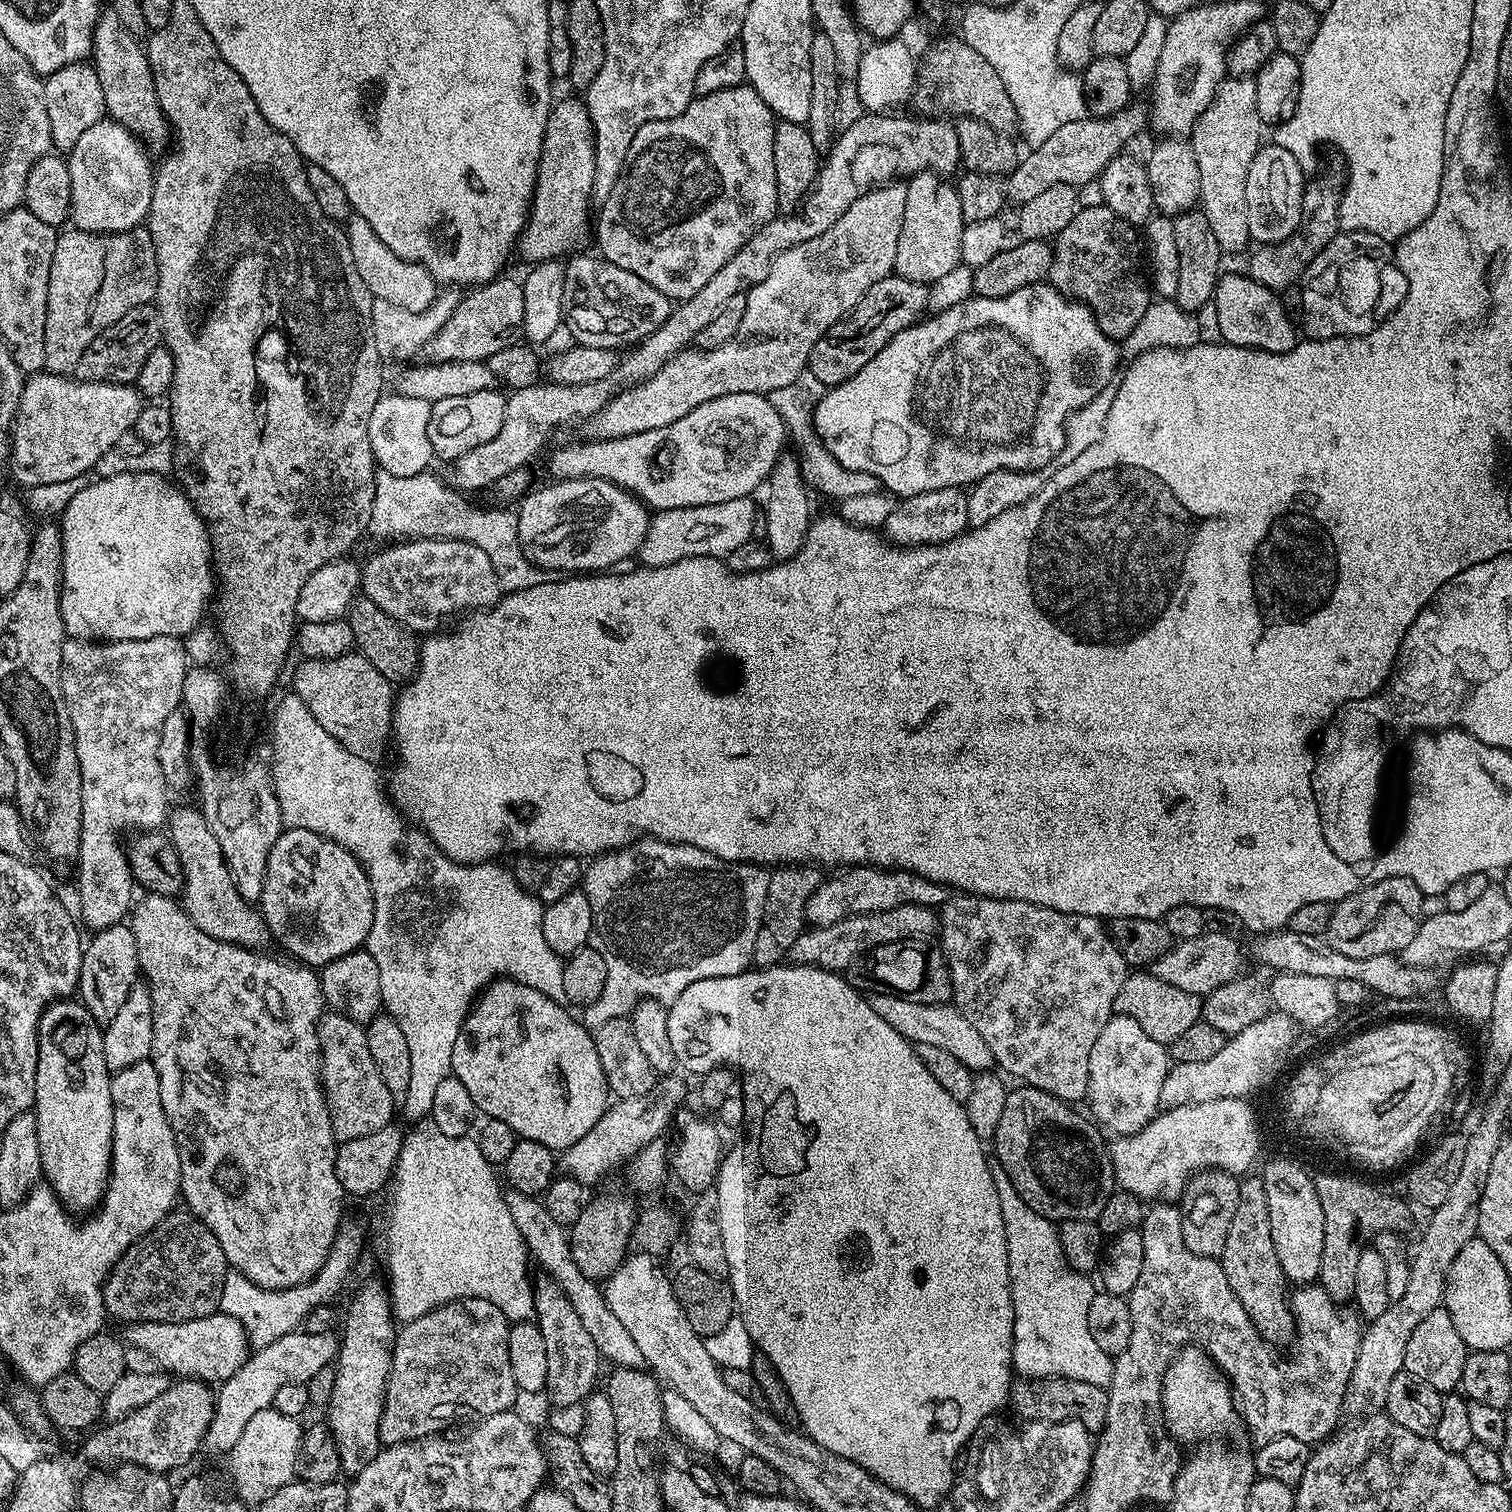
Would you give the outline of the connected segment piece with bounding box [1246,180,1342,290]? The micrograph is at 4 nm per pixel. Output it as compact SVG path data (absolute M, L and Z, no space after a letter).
M1316 180L1307 185L1302 198L1302 218L1295 234L1280 244L1261 244L1256 253L1248 260L1247 275L1253 280L1262 282L1262 286L1273 290L1283 290L1297 283L1305 270L1318 258L1318 254L1331 242L1340 226L1341 185L1332 180Z

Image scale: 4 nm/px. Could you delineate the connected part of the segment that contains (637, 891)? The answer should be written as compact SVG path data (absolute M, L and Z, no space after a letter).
M651 838L633 840L627 848L617 848L614 852L606 852L602 856L589 859L584 869L582 891L586 894L586 898L590 898L590 910L592 911L590 946L594 950L598 950L598 954L602 954L602 959L606 961L606 987L602 989L602 998L598 998L593 1004L587 1005L583 1009L582 1023L584 1027L595 1030L598 1026L610 1022L610 1018L628 1016L641 1000L657 1000L659 1004L670 1005L676 1001L678 994L682 994L682 990L686 990L686 986L690 986L702 978L722 978L749 971L754 960L754 942L758 938L758 930L762 926L764 907L766 906L766 890L770 890L771 877L772 872L759 864L732 864L729 860L718 858L706 850L698 850L689 844L671 844L665 840Z

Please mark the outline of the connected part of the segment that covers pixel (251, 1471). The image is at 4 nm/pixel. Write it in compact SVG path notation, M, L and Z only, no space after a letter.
M273 1407L258 1410L258 1414L254 1414L254 1418L250 1418L250 1422L246 1422L238 1442L234 1442L234 1446L226 1453L228 1472L232 1475L233 1486L237 1488L233 1489L245 1504L249 1506L261 1504L266 1497L274 1494L274 1490L291 1484L297 1479L300 1442L302 1439L302 1424L300 1423L301 1421L297 1417L278 1414L278 1410Z

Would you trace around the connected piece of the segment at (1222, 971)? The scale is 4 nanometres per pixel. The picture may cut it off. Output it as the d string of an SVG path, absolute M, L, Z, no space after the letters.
M1215 930L1205 931L1204 935L1189 940L1181 940L1173 943L1172 948L1162 958L1158 958L1155 964L1151 965L1150 971L1162 982L1170 986L1178 986L1178 990L1186 990L1190 994L1201 998L1213 992L1218 986L1235 980L1241 975L1246 960L1246 952L1240 949L1235 935L1218 932Z

